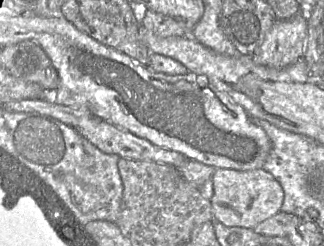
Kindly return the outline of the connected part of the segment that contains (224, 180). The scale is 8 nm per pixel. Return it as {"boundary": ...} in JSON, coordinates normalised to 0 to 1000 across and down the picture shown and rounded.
{"boundary":[[[809,683],[781,691],[664,687],[651,715],[657,882],[701,923],[781,931],[864,862],[877,785],[849,724]]]}

